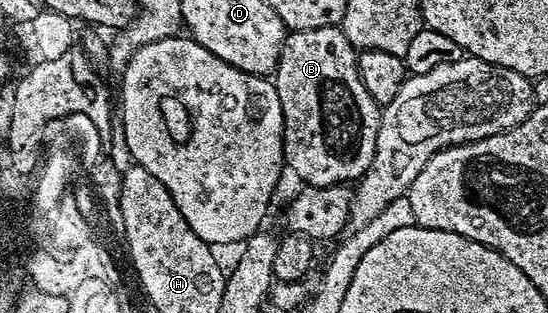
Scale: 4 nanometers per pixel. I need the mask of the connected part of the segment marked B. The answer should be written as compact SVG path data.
M340 27L290 31L286 35L277 63L275 83L279 106L283 110L284 163L295 170L295 174L299 174L302 185L322 188L356 182L371 166L371 158L375 158L375 138L379 138L381 108L375 98L367 94L363 78L359 78L358 55L358 49L354 48Z

